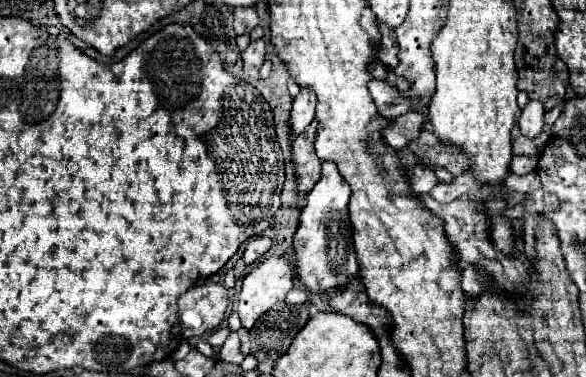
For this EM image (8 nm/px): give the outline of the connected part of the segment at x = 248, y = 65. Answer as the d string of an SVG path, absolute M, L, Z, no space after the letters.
M261 38L261 40L253 40L253 42L249 44L249 48L241 52L243 70L245 70L247 76L259 78L259 68L261 68L261 64L263 64L265 54L267 54L267 44L265 44L263 38Z

